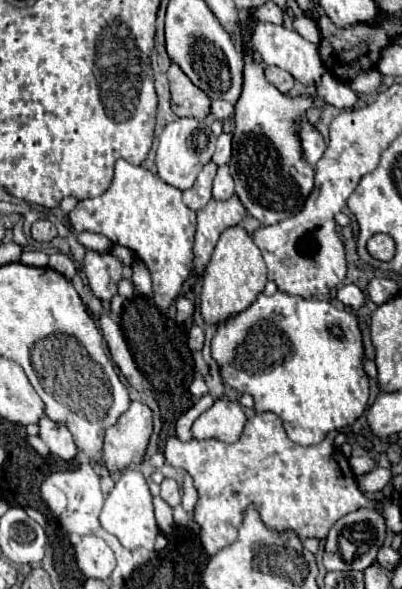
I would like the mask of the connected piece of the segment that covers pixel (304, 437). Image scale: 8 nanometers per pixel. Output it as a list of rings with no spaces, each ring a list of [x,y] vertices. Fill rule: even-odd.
[[[280,290],[274,296],[260,294],[242,314],[218,324],[212,340],[212,358],[220,366],[222,380],[238,392],[252,394],[256,412],[274,412],[282,420],[288,438],[300,446],[320,444],[328,432],[354,424],[368,404],[370,390],[364,372],[364,346],[358,318],[318,298],[306,300],[302,296],[288,296]],[[332,326],[338,326],[342,336],[334,336],[330,332]]]

